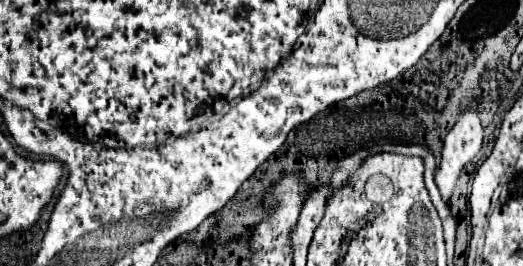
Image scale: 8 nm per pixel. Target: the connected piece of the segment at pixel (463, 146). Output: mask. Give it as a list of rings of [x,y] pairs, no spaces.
[[[466,111],[460,115],[460,121],[452,127],[452,131],[444,139],[442,159],[434,173],[434,181],[440,189],[444,203],[450,203],[456,181],[468,161],[482,147],[482,125],[476,111]]]

